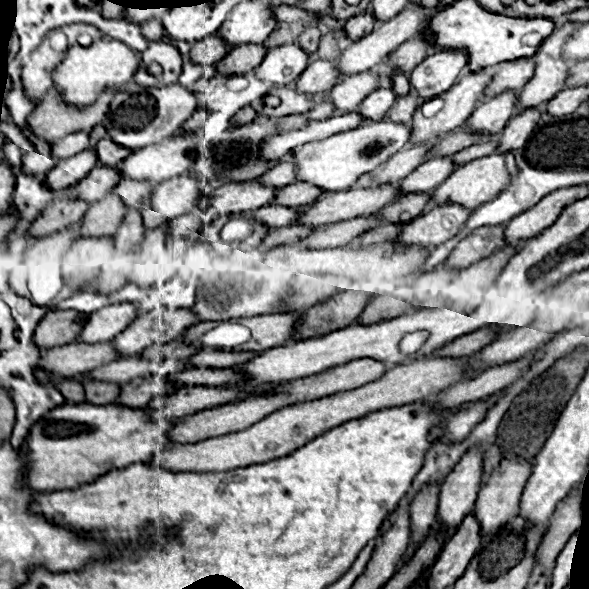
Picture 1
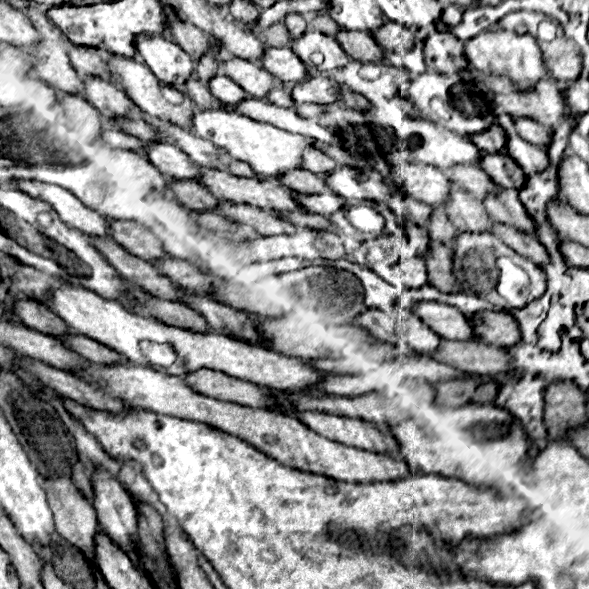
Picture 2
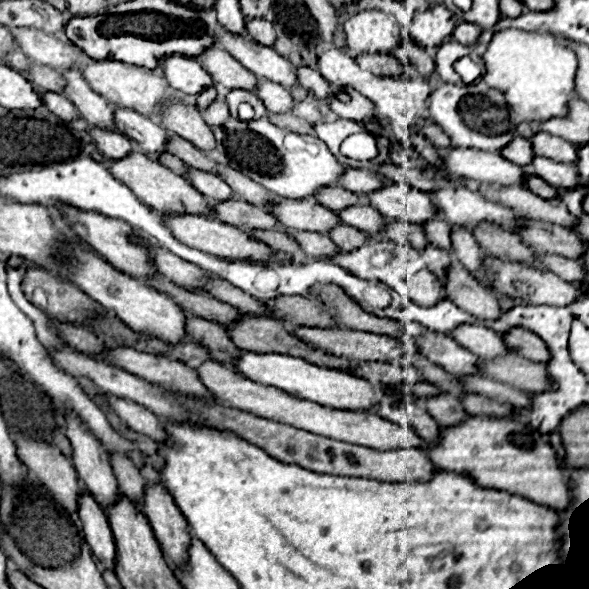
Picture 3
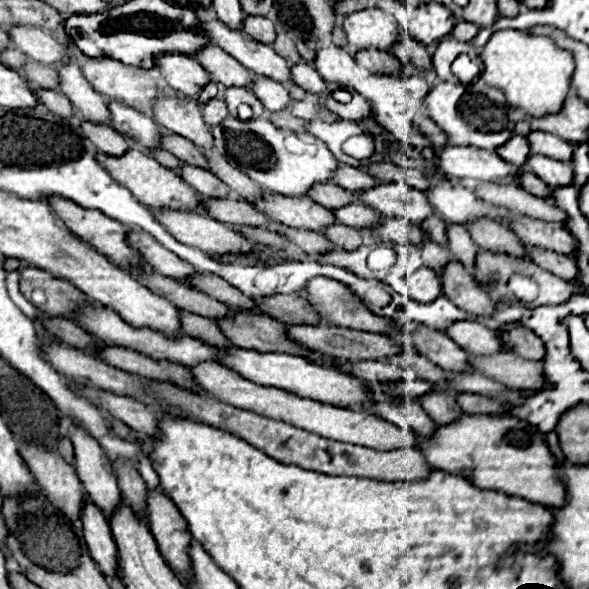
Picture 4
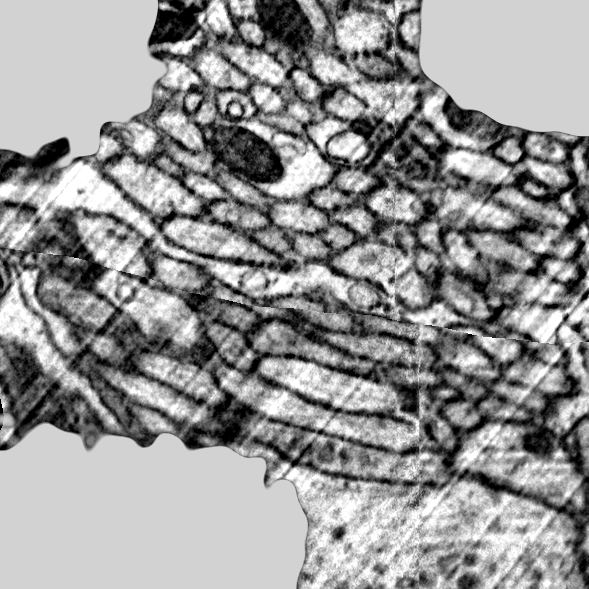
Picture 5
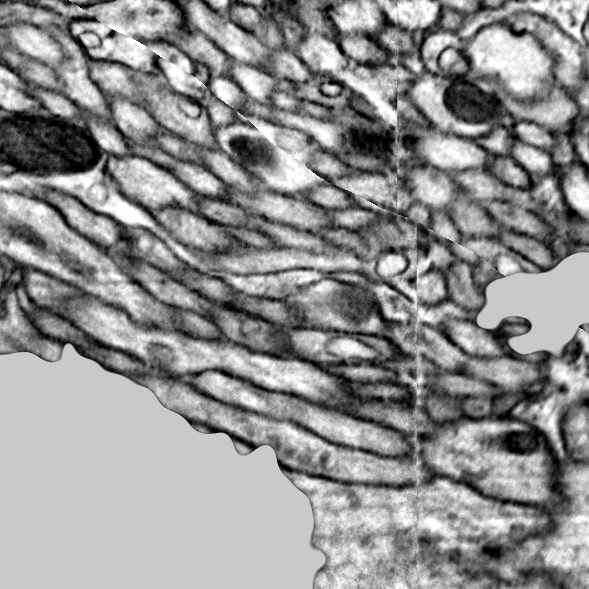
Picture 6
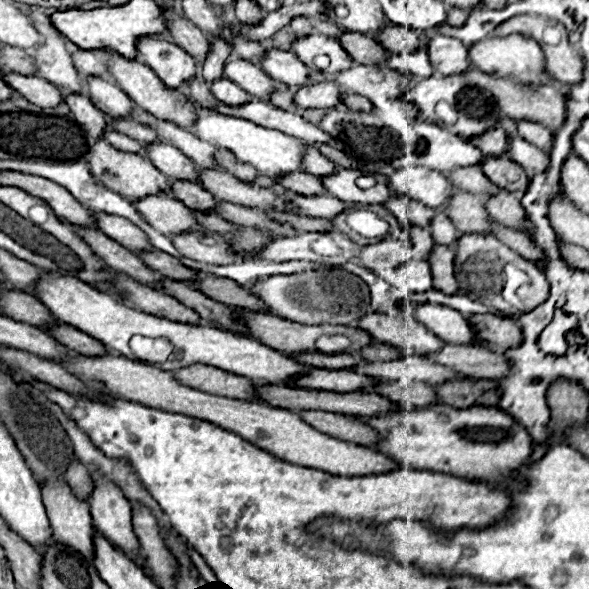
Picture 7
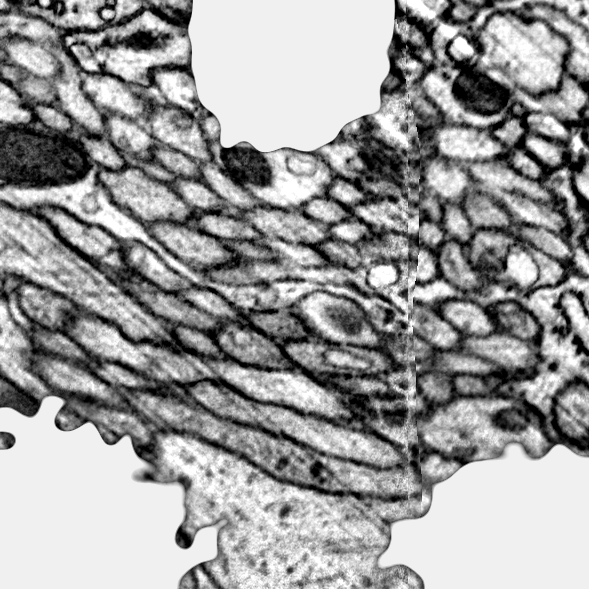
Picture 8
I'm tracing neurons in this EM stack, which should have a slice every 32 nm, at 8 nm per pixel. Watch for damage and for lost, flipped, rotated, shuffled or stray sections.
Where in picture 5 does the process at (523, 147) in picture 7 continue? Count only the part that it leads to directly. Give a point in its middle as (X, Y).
(554, 176)

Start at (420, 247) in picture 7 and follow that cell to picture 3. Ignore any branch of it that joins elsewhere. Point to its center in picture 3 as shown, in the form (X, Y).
(438, 260)

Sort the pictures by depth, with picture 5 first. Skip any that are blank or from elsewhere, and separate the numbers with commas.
5, 3, 4, 8, 6, 1, 2, 7

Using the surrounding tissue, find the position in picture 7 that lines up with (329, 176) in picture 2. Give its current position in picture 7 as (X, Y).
(335, 181)

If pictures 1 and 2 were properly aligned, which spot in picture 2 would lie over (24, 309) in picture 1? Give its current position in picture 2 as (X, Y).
(535, 310)

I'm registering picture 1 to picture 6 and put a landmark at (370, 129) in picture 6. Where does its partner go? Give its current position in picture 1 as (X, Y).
(231, 142)

